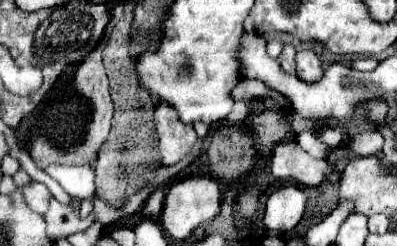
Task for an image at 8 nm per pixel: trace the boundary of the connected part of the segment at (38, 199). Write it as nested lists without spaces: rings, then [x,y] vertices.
[[[30,180],[24,186],[24,200],[34,212],[44,214],[48,210],[48,198],[50,198],[50,190],[44,184]]]

